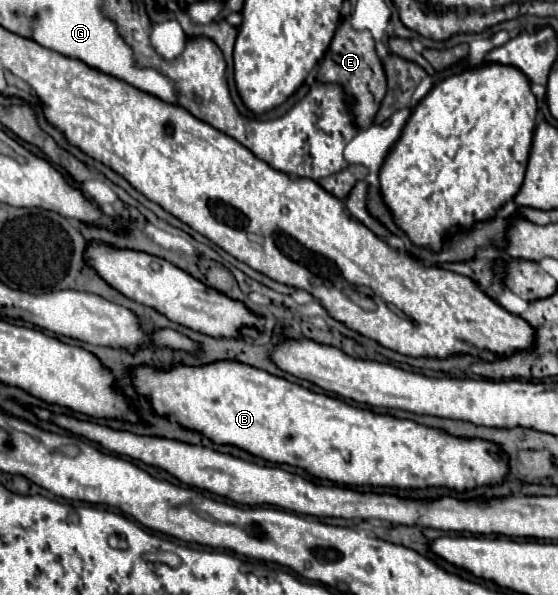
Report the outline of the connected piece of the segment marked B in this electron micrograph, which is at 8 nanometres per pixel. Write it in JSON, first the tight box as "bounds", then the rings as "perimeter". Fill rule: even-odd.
{"bounds":[134,362,508,492],"perimeter":[[[214,362],[200,368],[174,366],[168,372],[144,366],[134,370],[134,386],[138,394],[150,398],[156,414],[170,416],[174,422],[202,432],[216,444],[234,444],[264,460],[300,466],[308,474],[316,478],[328,478],[336,484],[382,488],[446,486],[462,492],[466,488],[498,482],[508,472],[504,454],[490,442],[444,436],[444,432],[426,428],[412,420],[398,420],[386,414],[354,408],[338,398],[316,394],[294,382],[240,362]]]}

